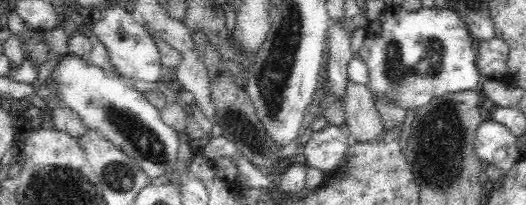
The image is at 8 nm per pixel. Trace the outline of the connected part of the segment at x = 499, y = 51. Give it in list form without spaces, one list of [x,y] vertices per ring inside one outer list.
[[[498,37],[479,40],[476,55],[478,71],[488,79],[506,80],[508,67],[508,45]]]

